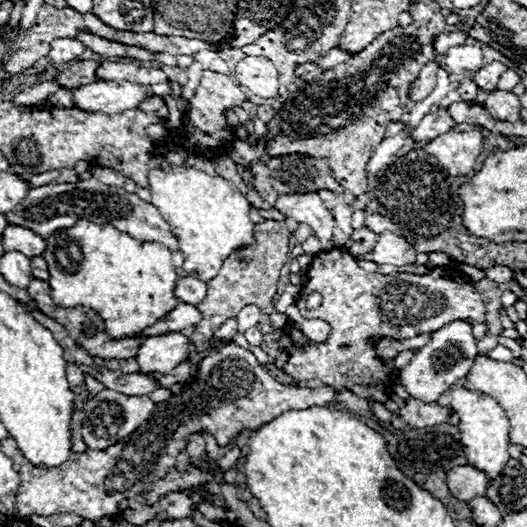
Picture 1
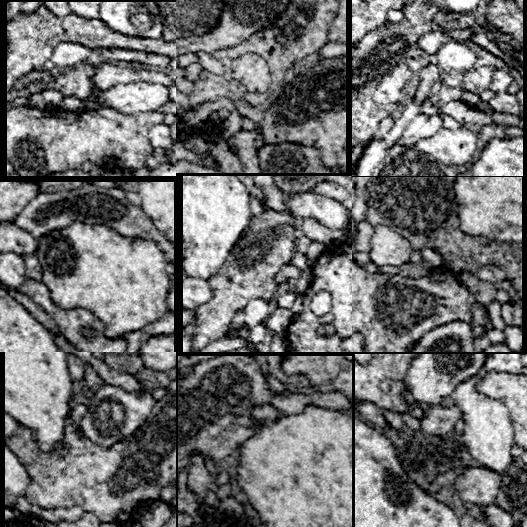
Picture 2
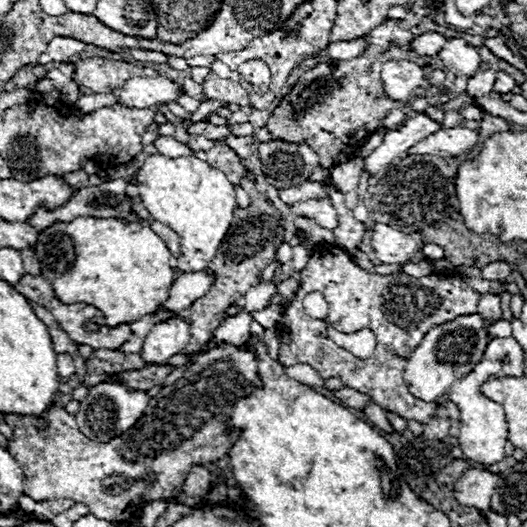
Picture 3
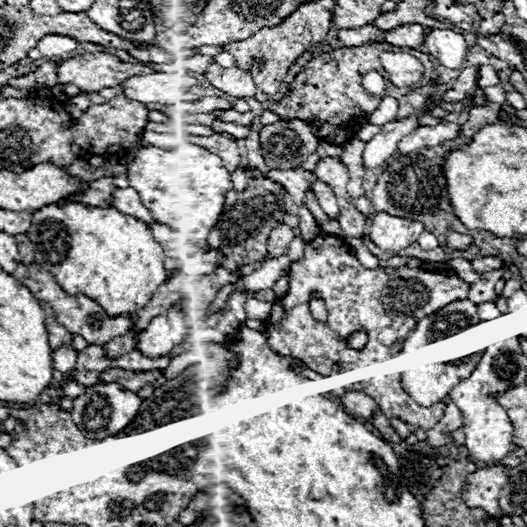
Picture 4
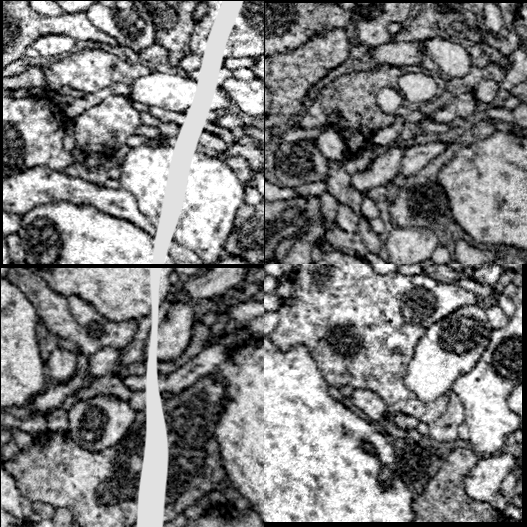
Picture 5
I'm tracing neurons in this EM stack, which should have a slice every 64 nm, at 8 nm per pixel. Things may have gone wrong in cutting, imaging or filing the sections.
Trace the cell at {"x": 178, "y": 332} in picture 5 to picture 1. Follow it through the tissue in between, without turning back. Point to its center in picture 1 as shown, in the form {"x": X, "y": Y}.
{"x": 162, "y": 354}

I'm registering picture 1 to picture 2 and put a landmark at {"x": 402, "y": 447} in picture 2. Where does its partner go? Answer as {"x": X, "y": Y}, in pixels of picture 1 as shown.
{"x": 396, "y": 445}

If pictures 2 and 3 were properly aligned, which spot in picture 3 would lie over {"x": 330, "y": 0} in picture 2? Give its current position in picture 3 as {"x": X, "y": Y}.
{"x": 331, "y": 1}

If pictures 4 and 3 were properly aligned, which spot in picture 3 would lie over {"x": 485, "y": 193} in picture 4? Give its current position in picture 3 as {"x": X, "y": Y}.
{"x": 487, "y": 197}

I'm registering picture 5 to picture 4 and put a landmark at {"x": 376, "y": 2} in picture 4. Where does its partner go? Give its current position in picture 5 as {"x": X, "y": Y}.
{"x": 390, "y": 20}

